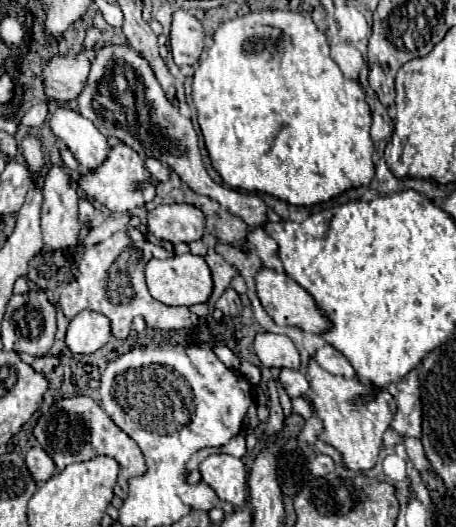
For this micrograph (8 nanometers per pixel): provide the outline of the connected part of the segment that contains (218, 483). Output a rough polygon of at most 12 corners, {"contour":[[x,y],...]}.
{"contour":[[209,455],[203,481],[235,507],[247,505],[247,471],[233,455]]}

